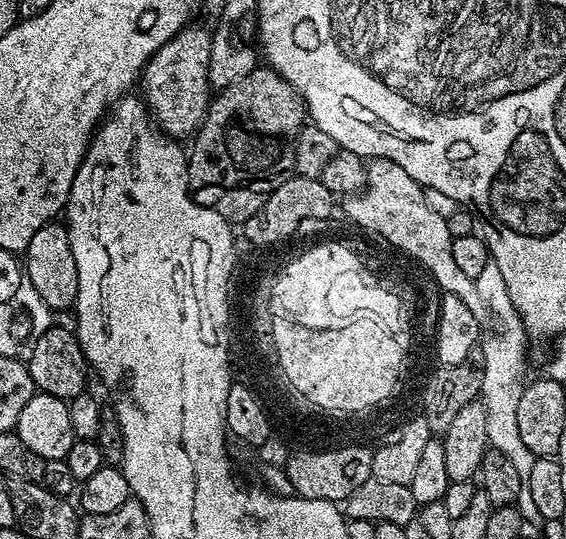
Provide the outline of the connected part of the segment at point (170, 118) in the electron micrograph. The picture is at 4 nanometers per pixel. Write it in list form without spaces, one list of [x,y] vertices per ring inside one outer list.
[[[196,22],[176,32],[149,59],[143,73],[143,99],[158,129],[174,138],[192,137],[205,121],[211,99],[209,67],[211,66],[212,31],[200,28]]]

